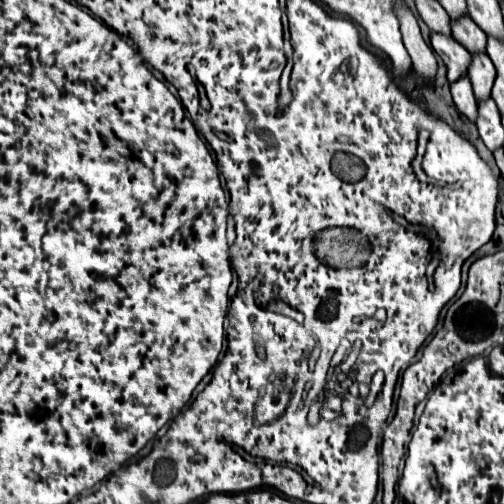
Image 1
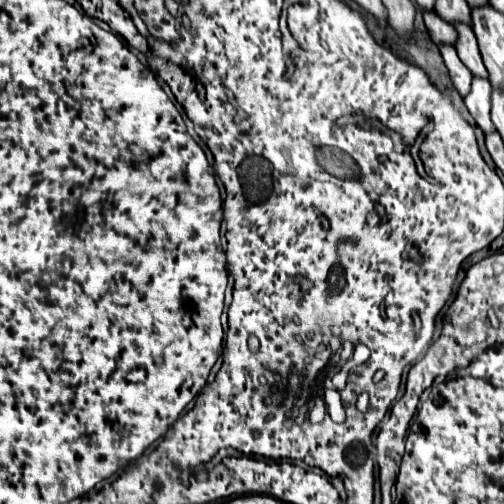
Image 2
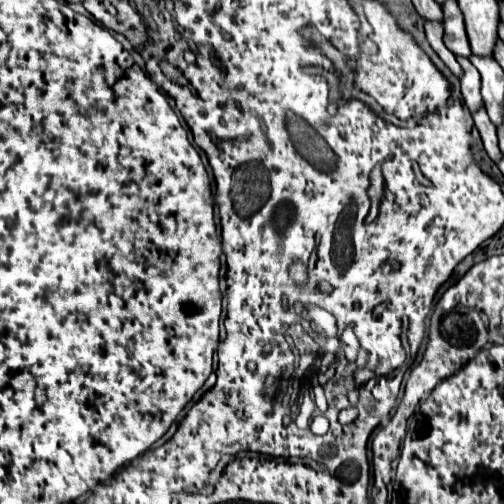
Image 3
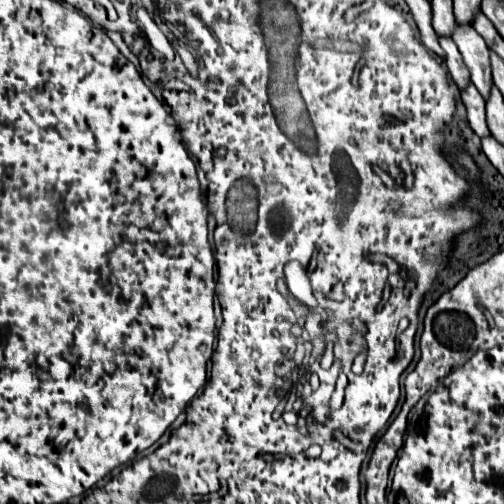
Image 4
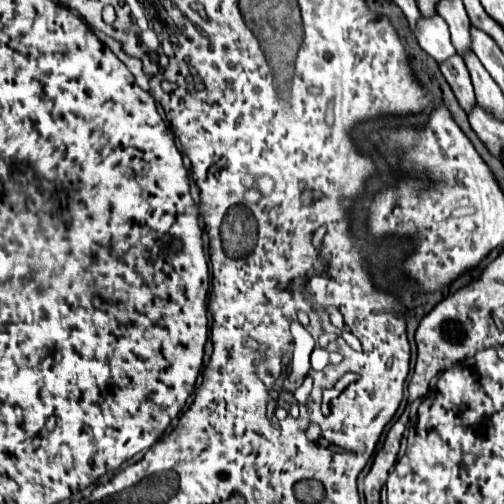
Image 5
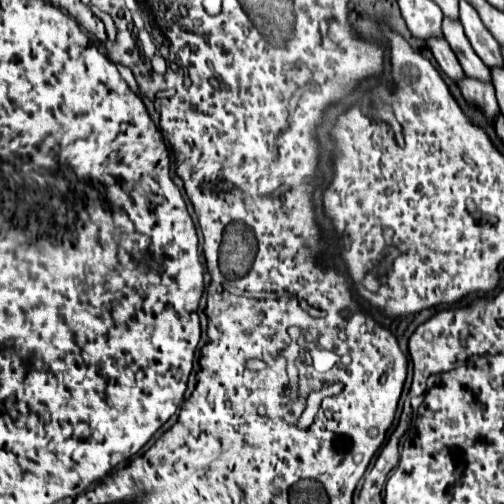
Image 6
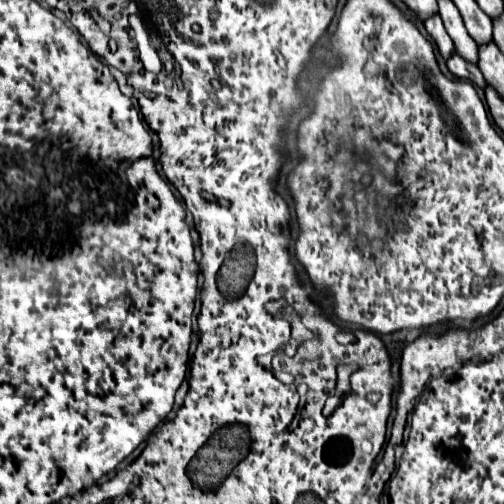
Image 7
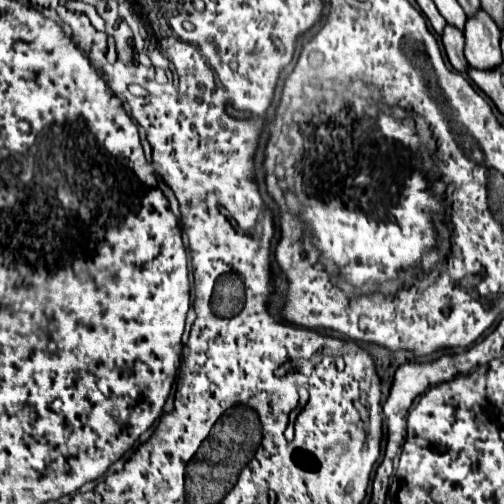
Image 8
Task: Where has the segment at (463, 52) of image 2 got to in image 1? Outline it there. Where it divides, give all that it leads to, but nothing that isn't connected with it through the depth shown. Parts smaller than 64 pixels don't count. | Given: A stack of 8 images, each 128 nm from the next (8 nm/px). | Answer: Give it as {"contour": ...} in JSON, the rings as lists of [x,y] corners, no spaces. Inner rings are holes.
{"contour":[[[474,54],[472,56],[472,66],[468,70],[468,78],[472,82],[472,90],[476,100],[488,100],[490,98],[490,90],[496,78],[496,70],[492,60],[488,60],[486,54]]]}

